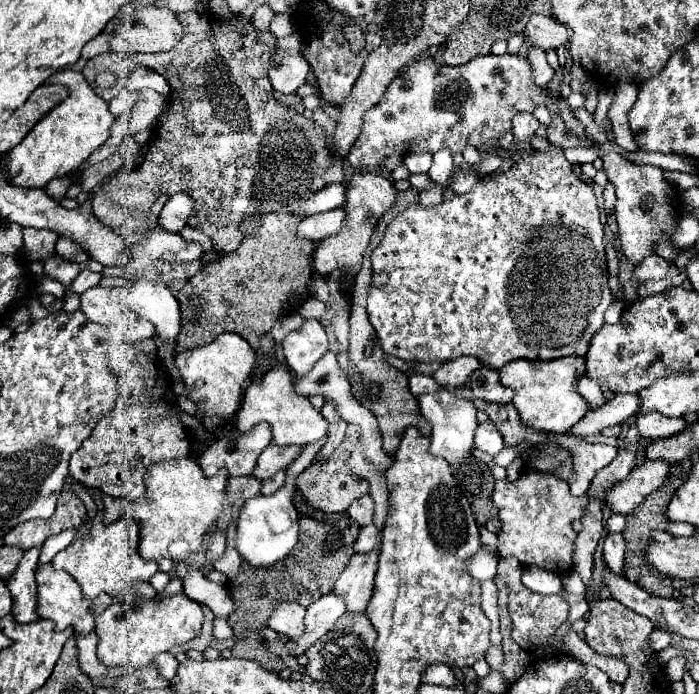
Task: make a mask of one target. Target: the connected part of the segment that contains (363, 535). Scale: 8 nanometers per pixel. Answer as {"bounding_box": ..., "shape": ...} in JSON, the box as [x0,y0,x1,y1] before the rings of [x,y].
{"bounding_box":[353,524,379,554],"shape":[[[373,524],[371,526],[363,526],[353,550],[357,554],[369,554],[377,546],[377,542],[379,542],[379,532],[375,530],[375,526]]]}

